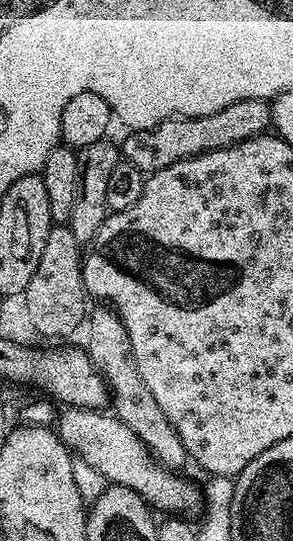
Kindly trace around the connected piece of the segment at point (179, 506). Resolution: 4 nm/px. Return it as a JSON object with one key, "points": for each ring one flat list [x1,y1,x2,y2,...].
{"points":[[66,407,59,414,56,430,62,444,81,462,102,473,110,485,135,491,155,512,166,511,162,513,170,517,198,517,203,514,203,488,155,459,154,452,149,451,144,441,140,441,140,437,136,437,136,433,132,433,132,429,128,429,117,415,105,410]]}

